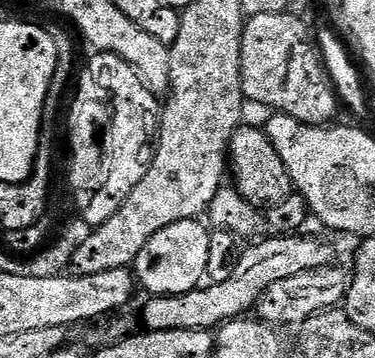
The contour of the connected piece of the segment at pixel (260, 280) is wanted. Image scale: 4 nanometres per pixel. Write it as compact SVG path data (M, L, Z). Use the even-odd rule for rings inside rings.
M266 235L263 241L255 240L241 250L238 262L228 279L215 281L187 293L171 292L171 297L154 297L142 309L141 328L146 331L217 330L226 321L249 314L262 292L280 279L298 275L300 271L325 269L331 264L334 253L322 241L302 235Z

